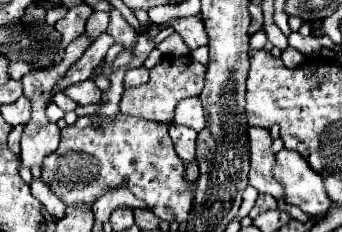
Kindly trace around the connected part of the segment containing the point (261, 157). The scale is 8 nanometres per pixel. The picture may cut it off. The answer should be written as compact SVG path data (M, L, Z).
M249 127L247 131L251 141L251 171L249 171L249 185L253 185L259 193L269 193L277 201L285 201L283 185L275 179L275 155L269 151L271 137L267 129Z

